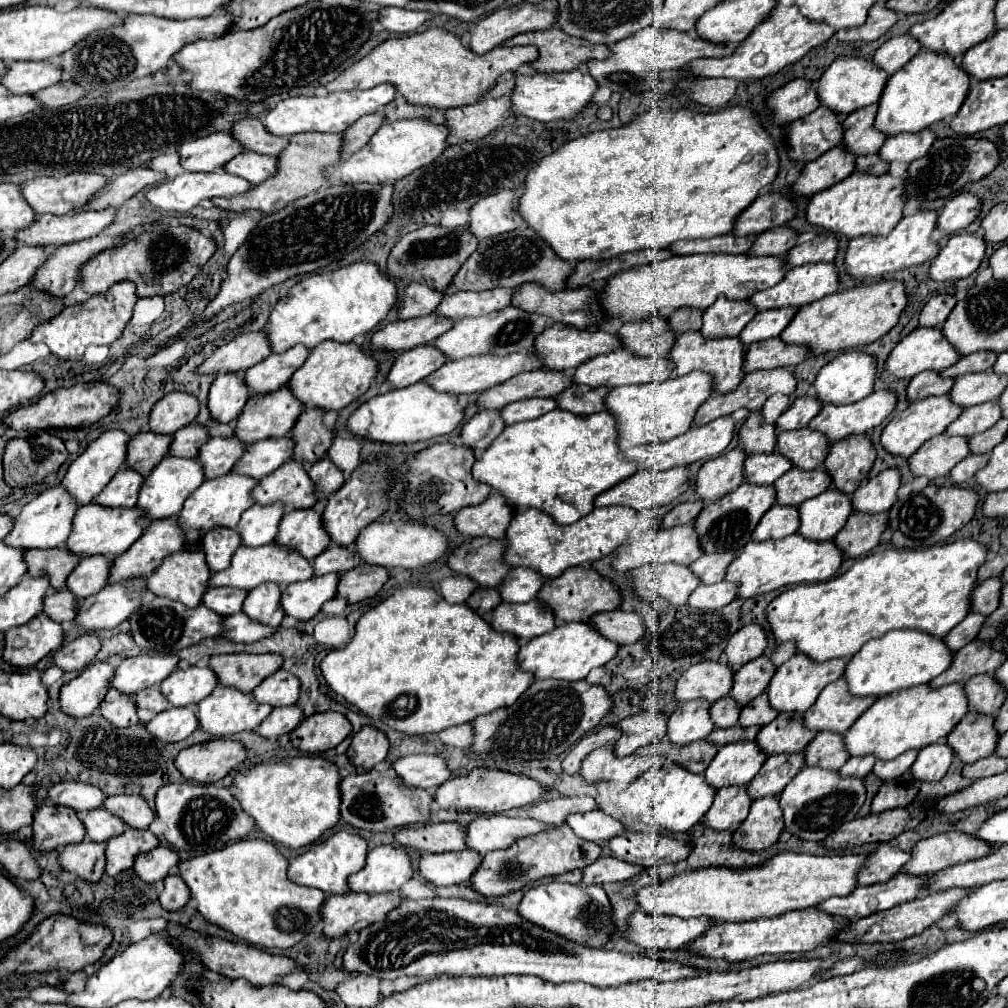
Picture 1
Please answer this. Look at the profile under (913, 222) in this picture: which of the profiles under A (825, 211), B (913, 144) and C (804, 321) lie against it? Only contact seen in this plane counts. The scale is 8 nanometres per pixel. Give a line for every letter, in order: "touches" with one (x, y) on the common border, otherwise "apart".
A: touches (877, 235)
B: apart
C: touches (875, 280)

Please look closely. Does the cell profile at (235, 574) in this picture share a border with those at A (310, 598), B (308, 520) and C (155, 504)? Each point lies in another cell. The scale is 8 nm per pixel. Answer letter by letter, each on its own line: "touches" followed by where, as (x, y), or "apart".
A: touches (297, 581)
B: touches (292, 549)
C: apart

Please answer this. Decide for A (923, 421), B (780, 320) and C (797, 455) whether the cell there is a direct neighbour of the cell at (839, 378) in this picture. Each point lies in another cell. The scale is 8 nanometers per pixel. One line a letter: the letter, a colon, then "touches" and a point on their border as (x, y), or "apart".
A: apart
B: apart
C: apart

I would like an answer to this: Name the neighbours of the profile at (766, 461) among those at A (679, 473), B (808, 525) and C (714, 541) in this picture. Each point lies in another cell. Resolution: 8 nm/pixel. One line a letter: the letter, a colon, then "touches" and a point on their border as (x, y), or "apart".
A: apart
B: apart
C: touches (758, 485)

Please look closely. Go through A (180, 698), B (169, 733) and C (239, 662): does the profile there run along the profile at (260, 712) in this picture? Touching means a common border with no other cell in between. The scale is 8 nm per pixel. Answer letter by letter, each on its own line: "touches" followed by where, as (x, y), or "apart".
A: touches (206, 695)
B: touches (196, 717)
C: touches (235, 688)

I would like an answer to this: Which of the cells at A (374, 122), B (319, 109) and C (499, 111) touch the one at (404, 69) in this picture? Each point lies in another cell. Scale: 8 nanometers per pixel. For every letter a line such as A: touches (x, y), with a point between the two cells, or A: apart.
A: apart
B: touches (367, 88)
C: touches (480, 97)

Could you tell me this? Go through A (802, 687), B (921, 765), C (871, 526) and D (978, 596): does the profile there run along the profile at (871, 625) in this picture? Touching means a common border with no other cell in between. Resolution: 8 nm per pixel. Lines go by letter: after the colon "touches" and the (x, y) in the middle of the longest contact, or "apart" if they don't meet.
A: touches (822, 661)
B: apart
C: touches (863, 556)
D: touches (968, 598)

